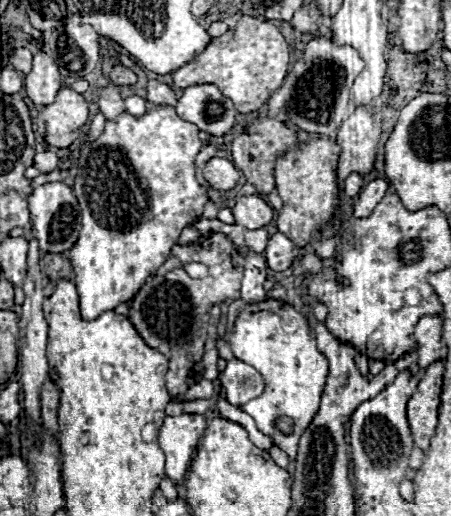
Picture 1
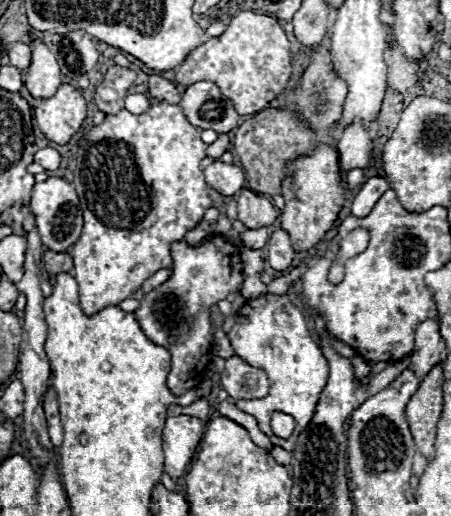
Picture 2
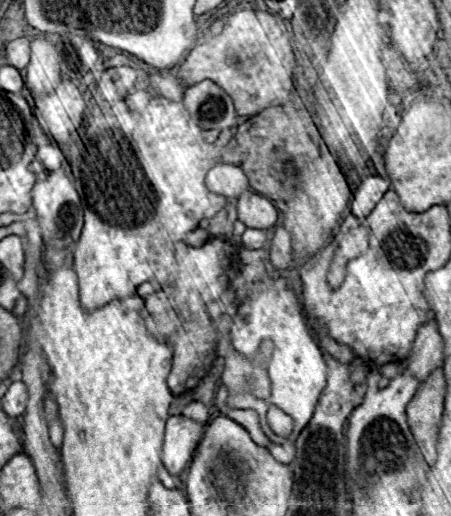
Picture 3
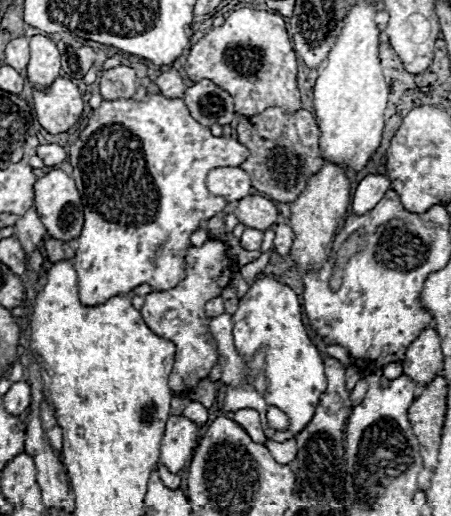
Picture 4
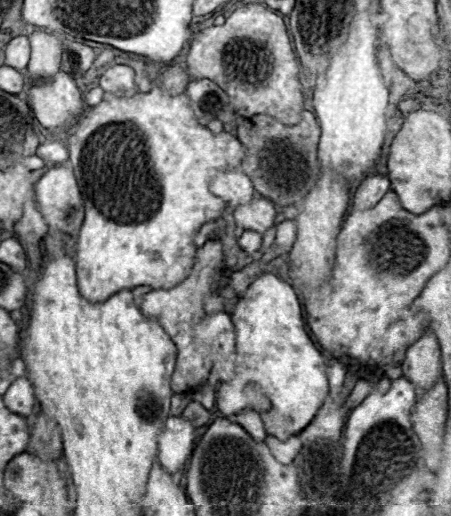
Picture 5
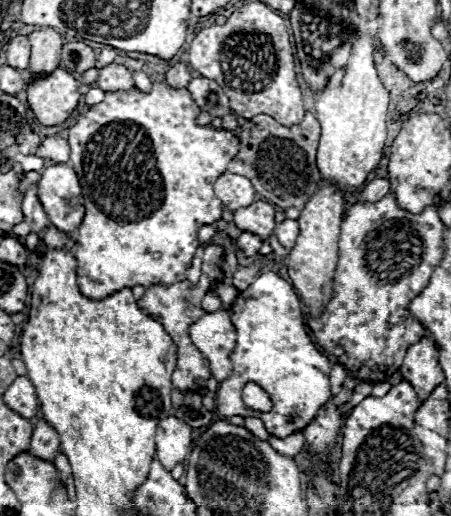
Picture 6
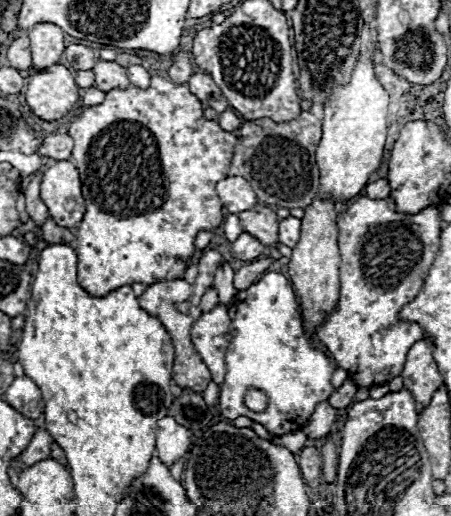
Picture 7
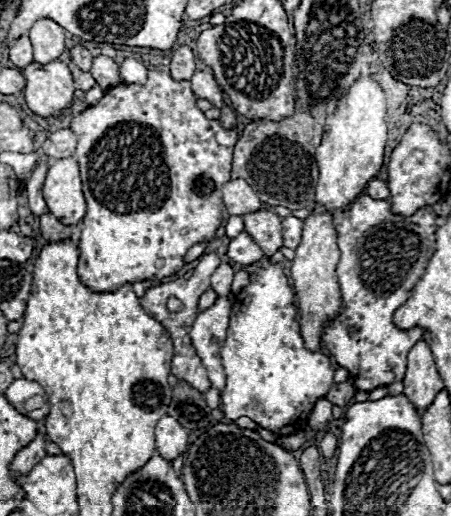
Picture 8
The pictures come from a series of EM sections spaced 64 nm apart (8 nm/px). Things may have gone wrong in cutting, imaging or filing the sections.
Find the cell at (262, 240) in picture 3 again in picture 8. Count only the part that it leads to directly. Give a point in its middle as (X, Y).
(244, 250)

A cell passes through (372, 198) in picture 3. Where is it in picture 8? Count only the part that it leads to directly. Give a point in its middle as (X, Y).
(378, 190)

